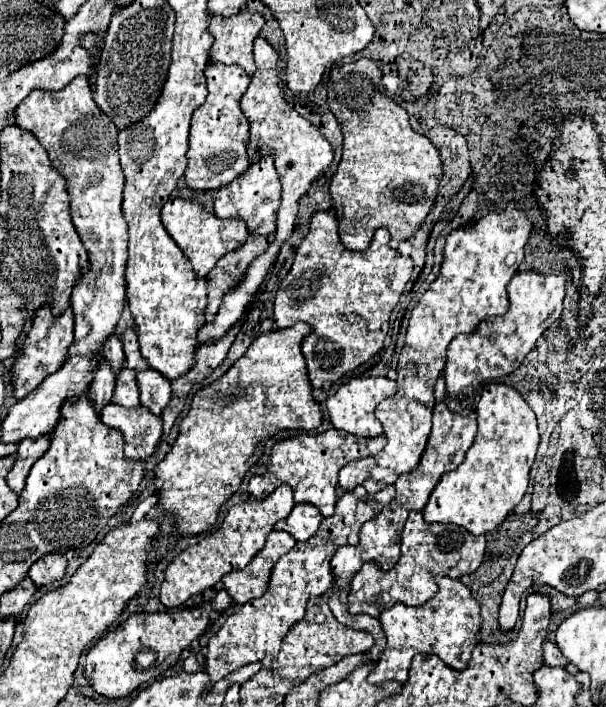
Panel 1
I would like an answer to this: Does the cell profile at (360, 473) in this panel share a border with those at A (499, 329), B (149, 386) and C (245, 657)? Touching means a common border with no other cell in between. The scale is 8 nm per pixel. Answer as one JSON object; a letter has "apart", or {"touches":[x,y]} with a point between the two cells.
{"A":{"touches":[481,321]},"B":"apart","C":{"touches":[367,490]}}

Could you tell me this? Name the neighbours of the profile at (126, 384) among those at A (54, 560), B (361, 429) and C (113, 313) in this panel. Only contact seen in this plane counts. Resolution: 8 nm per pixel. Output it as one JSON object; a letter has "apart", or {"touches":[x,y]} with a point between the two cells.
{"A":"apart","B":"apart","C":"apart"}

